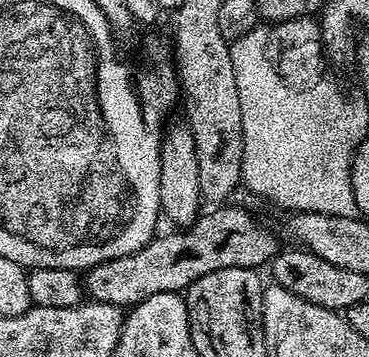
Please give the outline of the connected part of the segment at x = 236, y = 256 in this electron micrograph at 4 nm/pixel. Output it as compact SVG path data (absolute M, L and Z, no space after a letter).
M227 207L212 208L212 213L204 212L192 225L164 237L156 235L145 247L86 270L86 296L92 301L130 307L149 299L149 295L182 294L209 271L225 267L258 270L259 265L266 266L279 252L281 242L249 210L223 208Z

